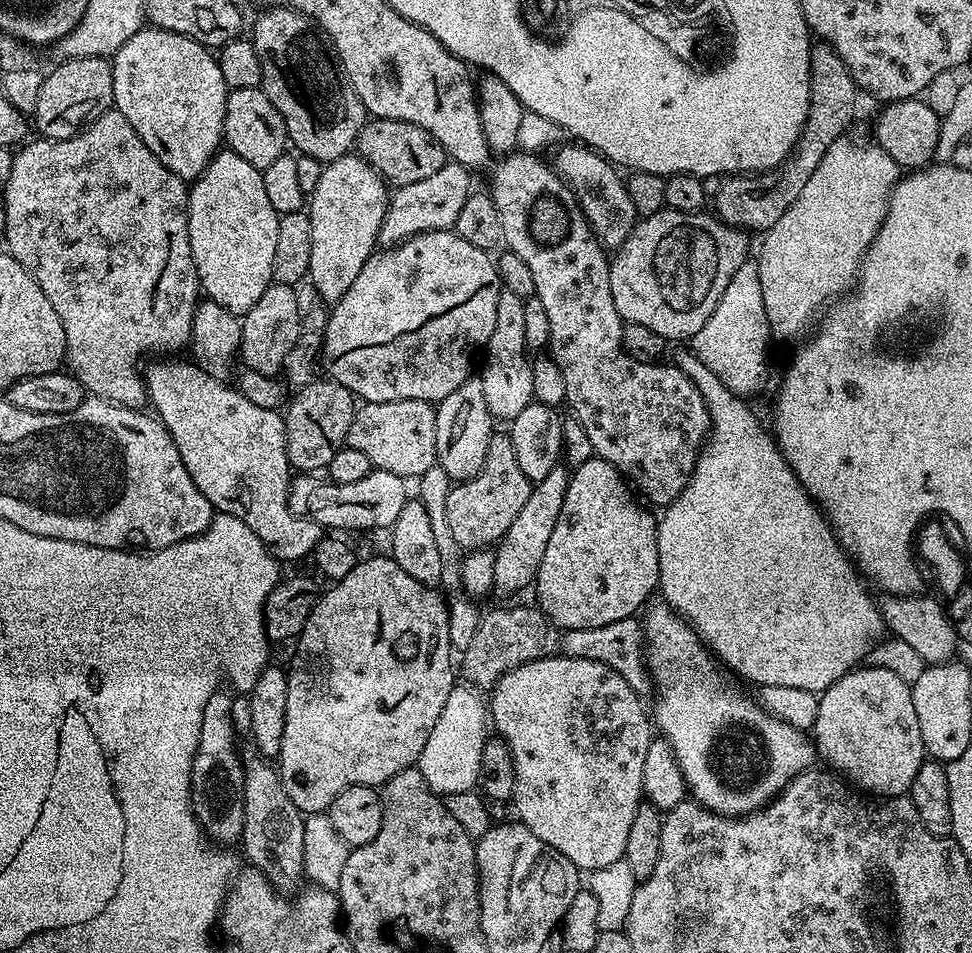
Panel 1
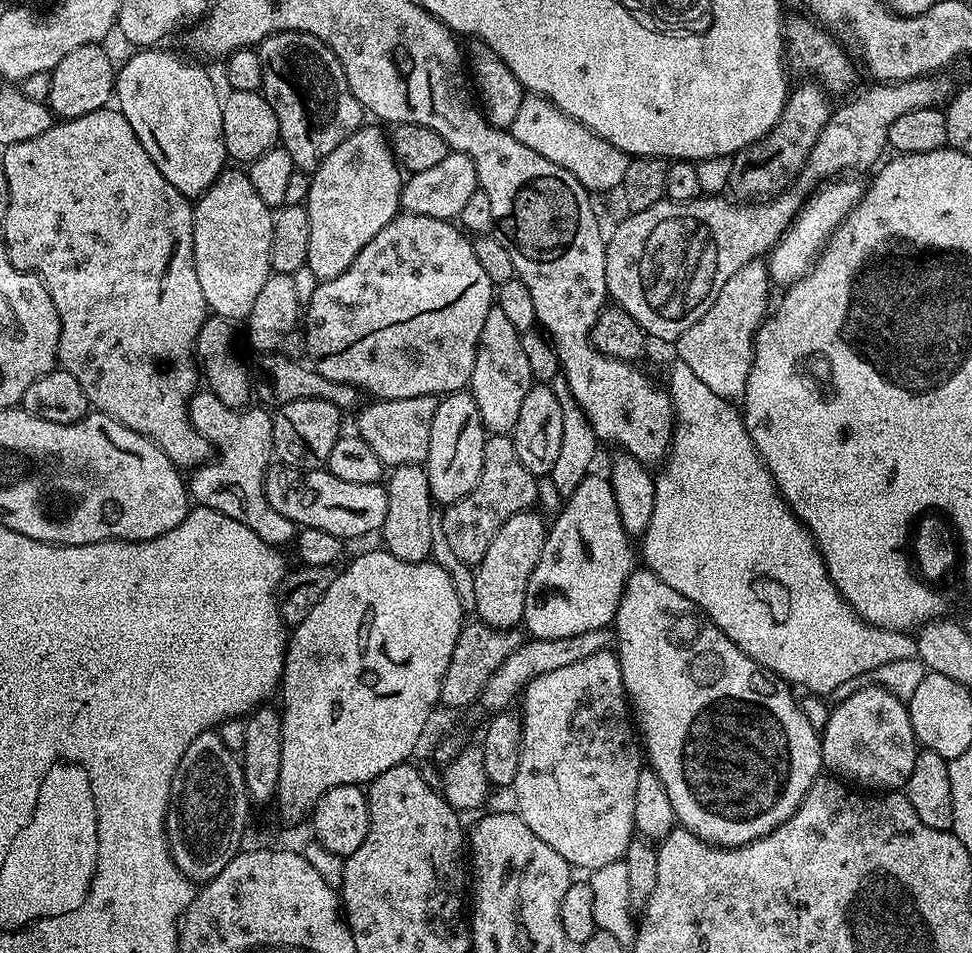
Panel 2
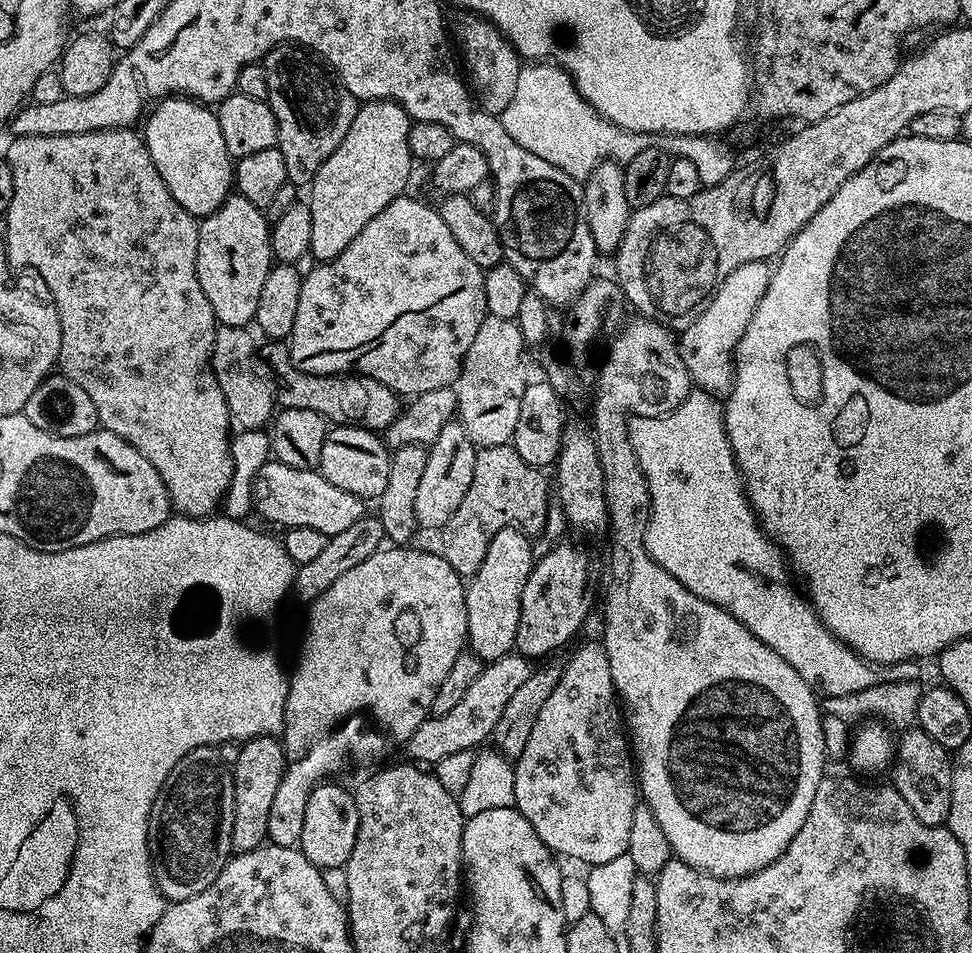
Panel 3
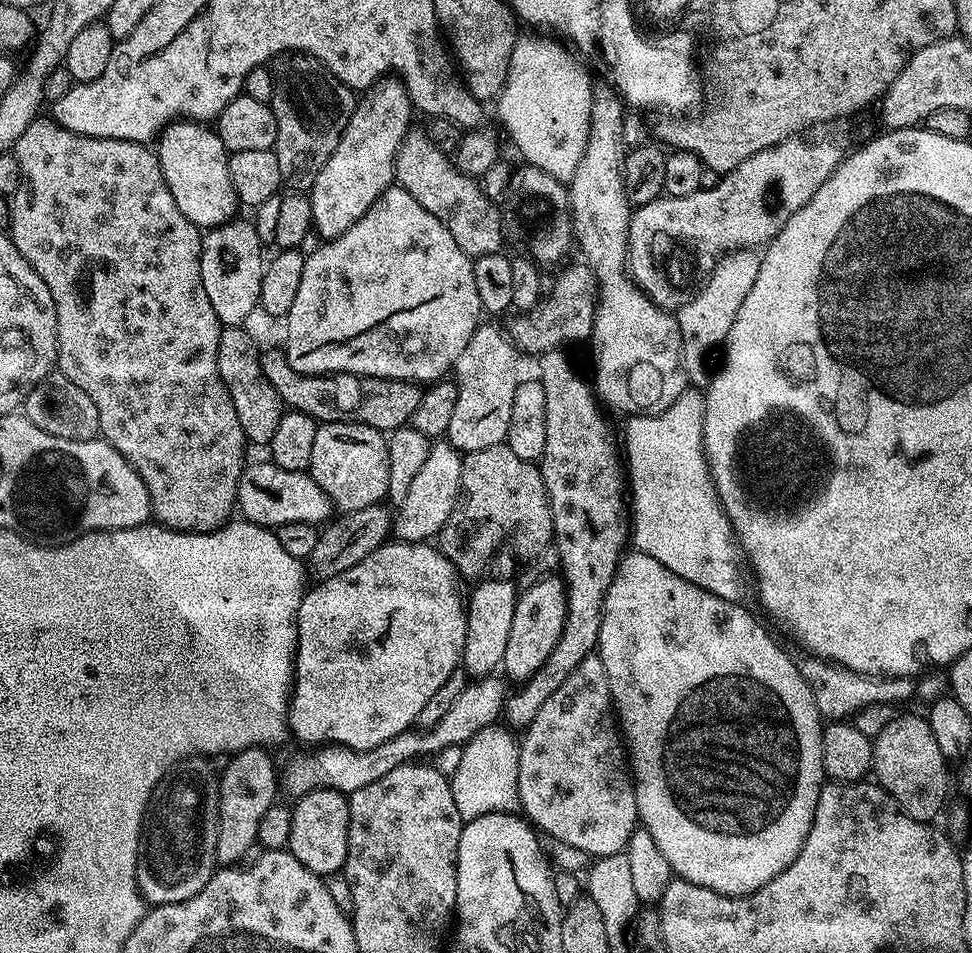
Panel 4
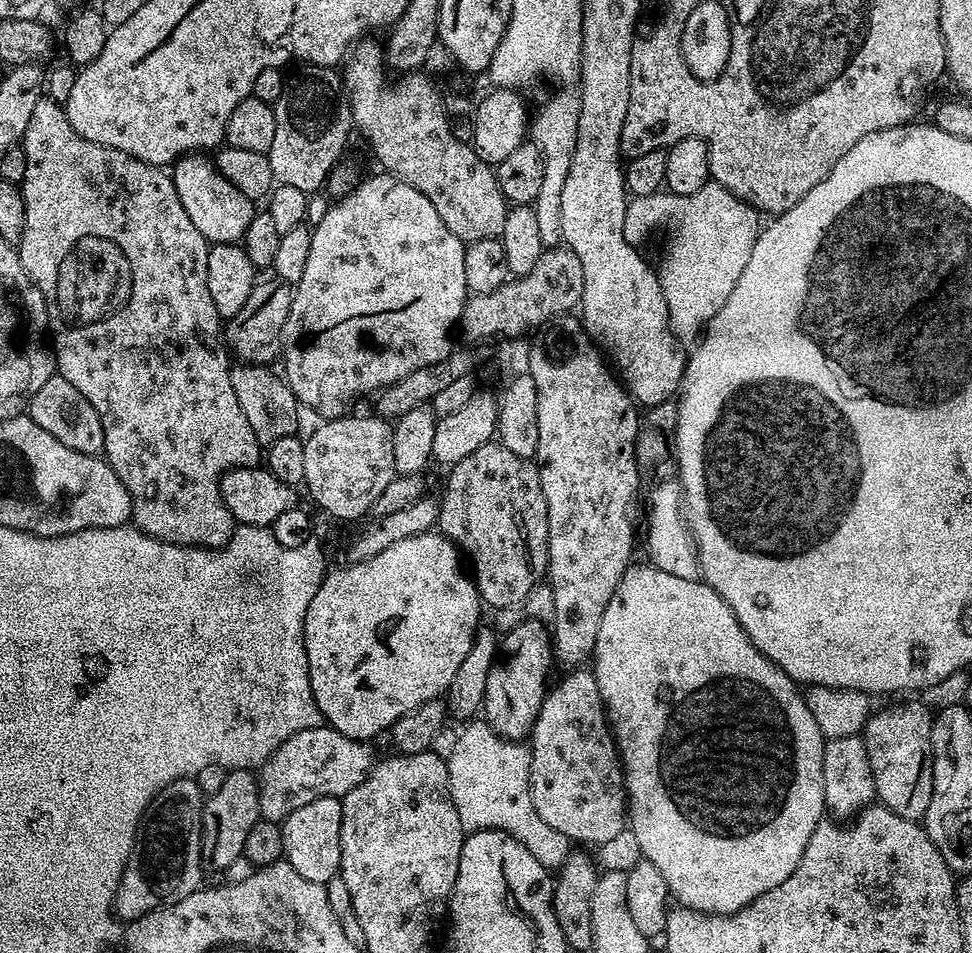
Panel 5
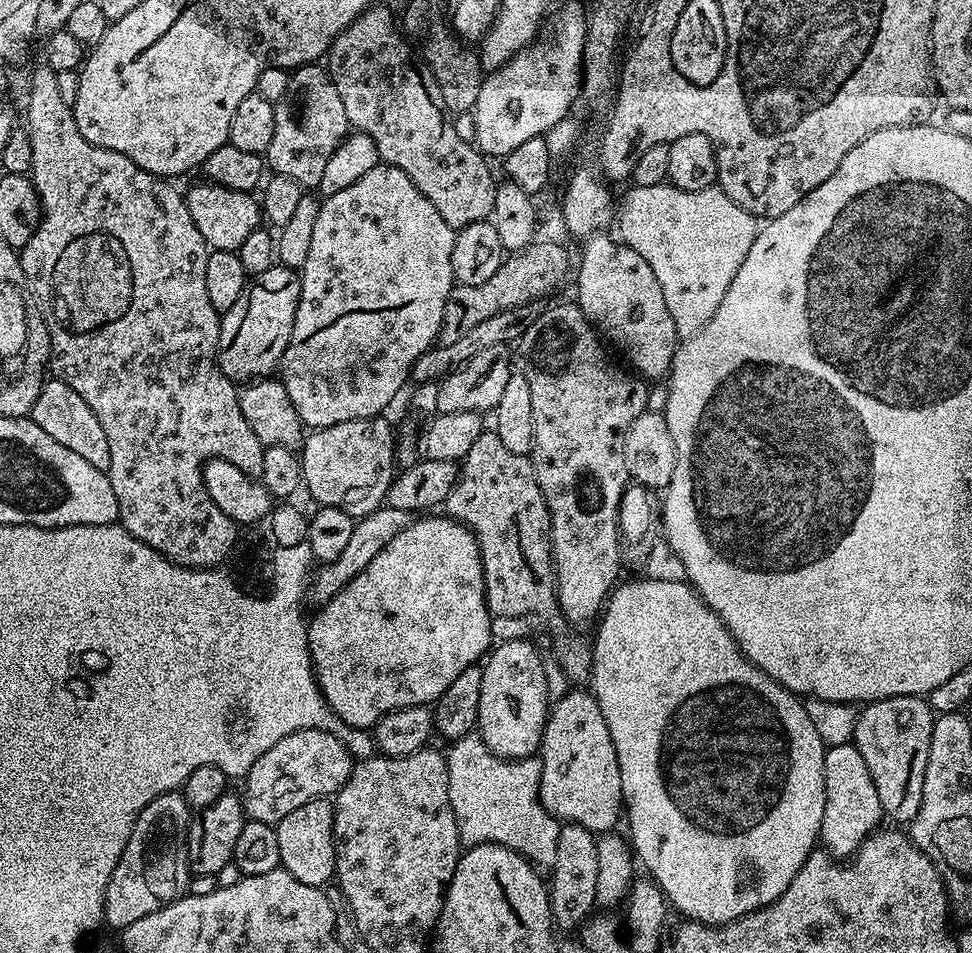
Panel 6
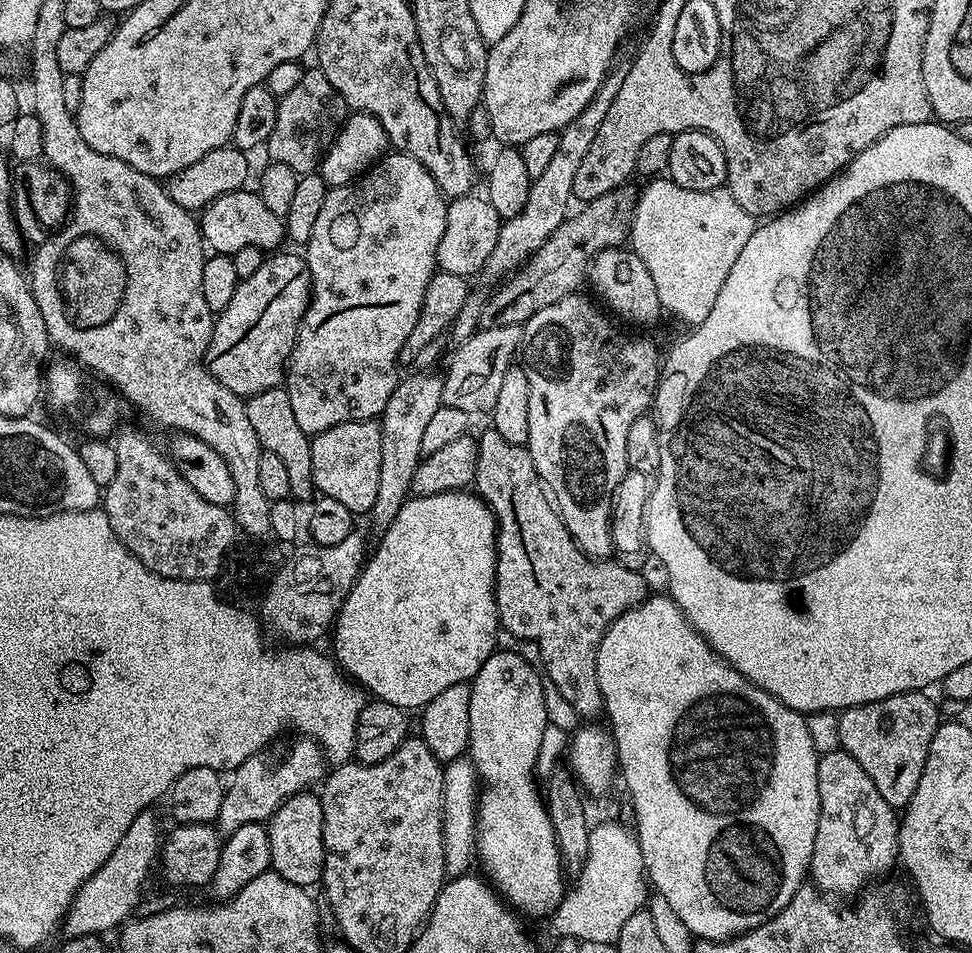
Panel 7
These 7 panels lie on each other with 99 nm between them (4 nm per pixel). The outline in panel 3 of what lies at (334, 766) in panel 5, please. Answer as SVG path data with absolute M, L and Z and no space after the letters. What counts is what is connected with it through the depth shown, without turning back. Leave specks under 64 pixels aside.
M509 654L497 660L485 663L477 678L469 686L466 694L459 699L455 707L451 707L441 716L429 715L427 720L410 734L406 741L408 748L407 759L430 762L433 766L450 754L458 751L473 751L479 749L483 740L487 741L492 735L494 726L498 726L498 718L502 718L502 706L510 702L512 695L518 691L518 686L530 678L534 664L529 657L519 654Z

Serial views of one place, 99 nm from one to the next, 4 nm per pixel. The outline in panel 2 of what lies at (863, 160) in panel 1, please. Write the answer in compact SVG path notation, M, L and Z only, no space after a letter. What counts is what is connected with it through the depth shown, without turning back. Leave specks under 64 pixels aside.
M833 178L817 187L805 199L800 213L792 220L792 225L784 236L772 247L766 257L768 279L773 285L791 286L812 267L818 253L827 239L840 226L840 221L852 211L852 207L864 195L865 185L856 178Z

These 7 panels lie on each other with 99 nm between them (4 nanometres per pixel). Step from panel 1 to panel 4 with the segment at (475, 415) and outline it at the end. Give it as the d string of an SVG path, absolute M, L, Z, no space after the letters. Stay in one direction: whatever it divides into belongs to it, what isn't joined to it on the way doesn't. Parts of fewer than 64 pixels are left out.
M447 442L432 444L426 463L423 464L422 470L418 470L414 482L410 482L410 490L406 490L406 498L398 501L397 508L400 509L395 509L392 532L397 541L428 542L439 537L442 526L456 509L456 502L460 498L463 465L461 453L451 444Z

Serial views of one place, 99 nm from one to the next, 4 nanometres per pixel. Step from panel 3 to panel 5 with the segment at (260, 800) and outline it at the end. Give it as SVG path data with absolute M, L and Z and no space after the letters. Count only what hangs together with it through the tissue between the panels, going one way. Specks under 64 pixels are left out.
M234 768L227 773L225 781L216 793L209 795L204 802L204 855L207 867L228 868L243 857L246 837L262 818L258 806L257 777L247 768Z

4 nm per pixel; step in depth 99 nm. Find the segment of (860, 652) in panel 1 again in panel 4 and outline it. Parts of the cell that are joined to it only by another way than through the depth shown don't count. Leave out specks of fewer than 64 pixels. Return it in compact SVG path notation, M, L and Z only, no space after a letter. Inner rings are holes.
M688 386L675 393L674 399L666 410L657 416L628 416L625 419L624 436L622 432L622 456L626 461L626 484L630 489L630 540L635 551L650 554L650 558L658 558L666 570L674 570L678 578L686 578L686 582L694 582L702 590L727 600L736 600L740 592L740 576L736 573L736 564L732 561L734 552L734 537L732 527L724 511L720 509L720 500L716 497L716 488L712 485L712 478L708 475L708 464L704 461L702 443L704 441L704 392L699 387ZM808 658L805 661L802 664L802 671L814 694L814 702L825 721L844 722L865 709L904 704L908 699L913 699L914 684L911 679L869 678L819 658Z

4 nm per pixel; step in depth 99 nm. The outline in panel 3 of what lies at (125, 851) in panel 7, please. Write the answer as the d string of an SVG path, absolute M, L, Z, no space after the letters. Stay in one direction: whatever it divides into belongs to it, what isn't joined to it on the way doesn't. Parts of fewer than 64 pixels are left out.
M199 748L198 750L190 750L190 754L186 754L186 758L182 758L174 766L174 770L166 778L166 782L162 786L162 790L158 790L158 798L154 798L154 806L150 817L150 832L148 837L148 846L157 865L164 864L164 868L160 866L153 867L152 873L156 879L156 885L160 887L160 893L164 895L165 901L185 900L194 894L198 894L202 890L206 890L206 886L210 886L210 882L214 882L214 878L218 878L218 874L222 874L222 870L227 866L230 857L233 855L232 843L230 842L230 830L234 828L234 782L232 781L232 769L222 762L222 759L216 756L212 748Z

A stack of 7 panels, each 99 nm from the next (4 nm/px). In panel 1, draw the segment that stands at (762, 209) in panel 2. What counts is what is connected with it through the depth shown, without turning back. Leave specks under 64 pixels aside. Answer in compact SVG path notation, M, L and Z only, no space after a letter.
M664 208L643 217L632 229L608 266L610 294L621 321L646 326L646 330L654 330L654 334L668 342L687 341L702 330L706 318L714 314L714 306L718 306L722 290L726 290L730 278L734 278L734 270L738 270L738 266L742 266L750 256L749 237L741 229L721 222L715 215L704 215L703 211L676 212L672 208Z

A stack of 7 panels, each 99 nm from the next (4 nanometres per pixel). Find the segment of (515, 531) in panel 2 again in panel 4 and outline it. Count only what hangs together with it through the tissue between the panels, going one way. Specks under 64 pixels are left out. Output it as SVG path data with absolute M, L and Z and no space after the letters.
M484 578L466 600L466 642L462 668L469 677L483 678L493 675L503 665L506 641L510 638L510 622L514 622L514 610L518 599L518 588L508 580Z

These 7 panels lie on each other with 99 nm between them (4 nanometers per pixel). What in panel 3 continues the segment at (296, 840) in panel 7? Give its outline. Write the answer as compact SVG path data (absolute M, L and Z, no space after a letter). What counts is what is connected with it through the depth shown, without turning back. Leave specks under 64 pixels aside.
M320 782L313 788L306 802L306 815L302 817L302 834L299 849L314 867L321 870L326 868L344 868L350 858L350 850L354 850L354 838L358 838L358 806L355 795L348 792L336 782Z

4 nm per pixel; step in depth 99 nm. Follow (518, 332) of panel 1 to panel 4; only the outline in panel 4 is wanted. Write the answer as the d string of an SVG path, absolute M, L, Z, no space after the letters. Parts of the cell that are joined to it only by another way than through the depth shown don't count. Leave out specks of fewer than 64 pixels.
M484 322L474 330L454 369L458 402L454 402L454 415L450 417L446 440L457 452L477 452L486 450L486 446L507 441L510 409L514 407L514 390L518 390L522 379L520 359L520 349L501 329L499 332L494 325Z

